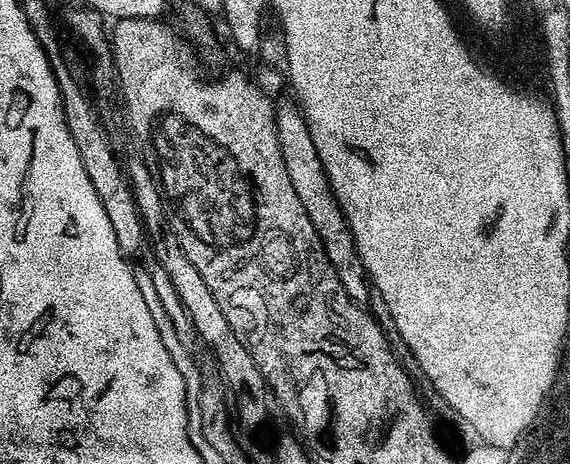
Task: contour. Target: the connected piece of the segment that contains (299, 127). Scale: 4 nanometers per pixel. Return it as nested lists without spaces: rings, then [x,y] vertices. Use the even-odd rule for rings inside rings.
[[[289,102],[290,104],[279,103],[274,109],[274,121],[276,122],[276,134],[278,135],[278,141],[280,142],[280,154],[284,158],[284,170],[288,170],[288,178],[292,178],[292,186],[296,189],[296,198],[300,198],[300,202],[304,205],[304,214],[308,214],[308,219],[311,220],[312,226],[316,226],[316,234],[320,234],[320,242],[324,246],[324,254],[328,254],[328,262],[332,262],[332,270],[336,270],[336,278],[340,278],[340,286],[344,286],[344,290],[348,294],[348,298],[352,298],[352,302],[361,304],[363,306],[369,305],[371,296],[372,300],[372,285],[369,276],[366,275],[366,267],[364,262],[360,258],[360,254],[356,250],[356,242],[352,238],[349,228],[346,227],[346,219],[342,213],[342,207],[338,205],[338,200],[334,196],[332,186],[328,182],[328,174],[324,170],[324,166],[320,162],[320,154],[316,154],[316,146],[312,143],[312,134],[308,130],[308,122],[302,117],[302,109],[298,107],[297,103]]]

